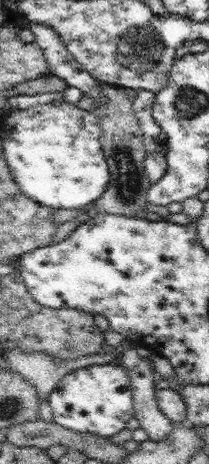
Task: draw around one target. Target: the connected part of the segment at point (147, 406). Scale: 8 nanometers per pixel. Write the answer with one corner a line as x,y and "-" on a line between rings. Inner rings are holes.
136,346
124,349
120,354
121,364
130,373
135,418
149,438
160,443
170,440
173,423
160,410
157,403
155,380
158,378
151,360
136,351

